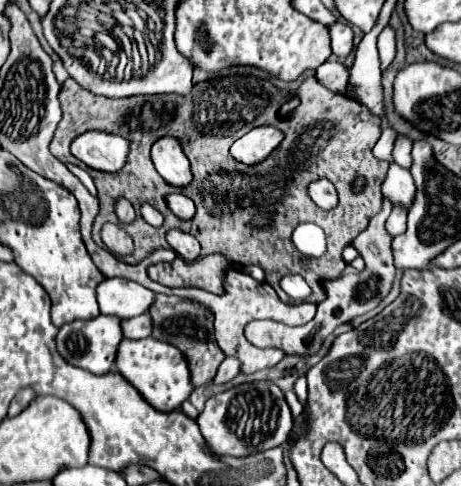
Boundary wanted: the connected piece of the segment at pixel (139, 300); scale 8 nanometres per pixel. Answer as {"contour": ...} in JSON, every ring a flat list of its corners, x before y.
{"contour":[[113,277,103,279,97,287,97,301,103,315,115,315,119,319,137,317,149,311,155,293,135,281]]}

